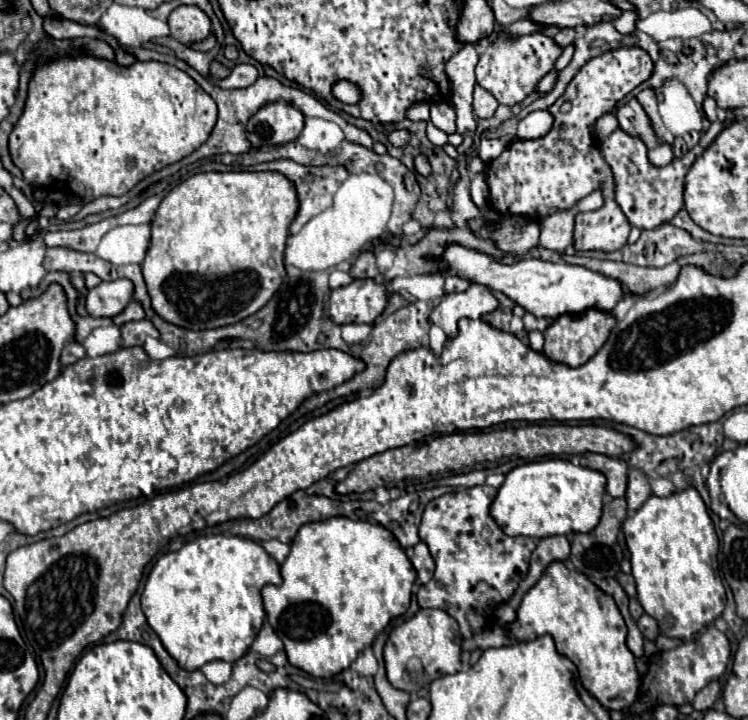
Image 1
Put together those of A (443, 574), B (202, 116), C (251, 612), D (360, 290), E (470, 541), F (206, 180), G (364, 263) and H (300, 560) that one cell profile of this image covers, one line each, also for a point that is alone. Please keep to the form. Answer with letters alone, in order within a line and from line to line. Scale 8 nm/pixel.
A E
B
C
D
F
G
H

